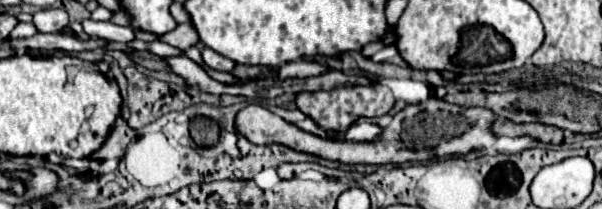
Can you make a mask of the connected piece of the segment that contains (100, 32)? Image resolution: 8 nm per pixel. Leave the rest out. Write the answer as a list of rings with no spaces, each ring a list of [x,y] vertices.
[[[91,18],[81,22],[83,32],[91,38],[105,38],[105,40],[113,40],[113,42],[133,42],[135,40],[135,30],[131,26],[115,26],[111,22],[95,22]]]

